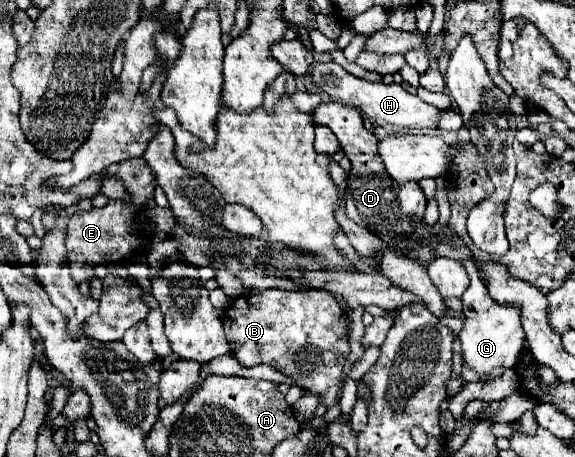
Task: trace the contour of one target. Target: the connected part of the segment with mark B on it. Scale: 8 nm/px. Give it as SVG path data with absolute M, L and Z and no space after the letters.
M267 289L261 295L247 297L245 305L239 305L239 297L225 311L225 337L233 345L233 353L243 367L255 367L267 363L287 377L295 379L301 389L309 393L321 393L321 403L331 407L341 395L341 373L349 357L349 323L343 309L337 305L329 291L281 291Z

